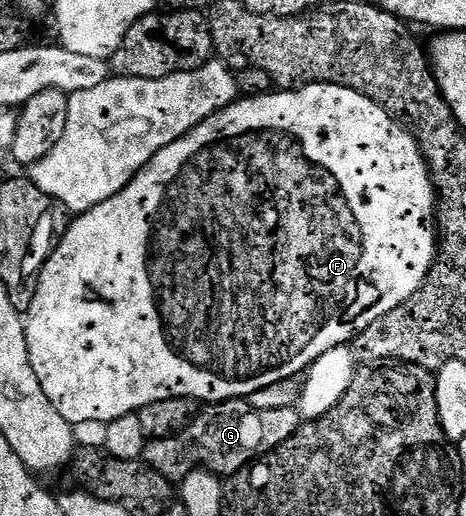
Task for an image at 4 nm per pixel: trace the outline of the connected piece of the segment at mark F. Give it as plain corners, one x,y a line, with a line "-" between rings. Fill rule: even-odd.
308,83
305,87
280,89
266,95
240,97
226,109
206,117
206,121
190,129
190,133
186,133
178,141
166,145
114,197
94,205
94,209
79,212
69,222
66,233
58,240
52,256
48,258
46,265
40,271
40,278
36,281
34,301
26,313
24,328
26,329
26,345
30,353
30,365
34,365
34,373
38,381
42,381
42,389
46,392
46,397
50,397
50,405
54,405
54,409
58,409
58,413
62,413
62,417
66,417
66,421
73,425
79,425
79,423
106,425
118,417
135,415
146,405
167,399
195,399
204,405
222,403
225,399
244,399
258,389
266,389
266,385
274,385
274,381
286,381
303,376
312,363
318,361
318,357
322,357
322,353
335,347
351,344
357,335
370,329
374,321
398,309
398,305
402,305
411,295
418,293
418,289
426,281
432,262
436,260
437,250
436,189
432,186
428,162
420,152
420,146
416,144
415,137
404,130
396,120
391,119
374,100
354,89
346,89
342,85
333,83

